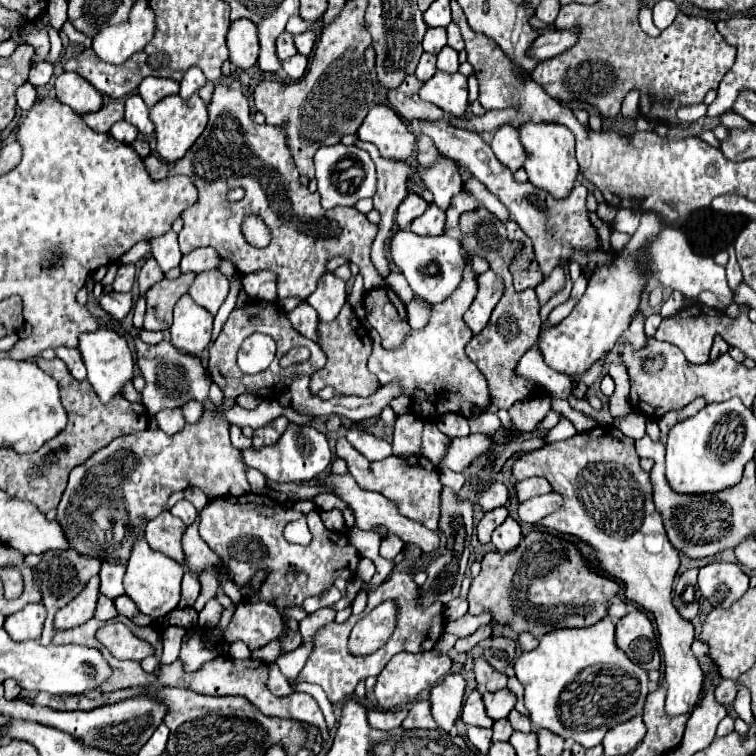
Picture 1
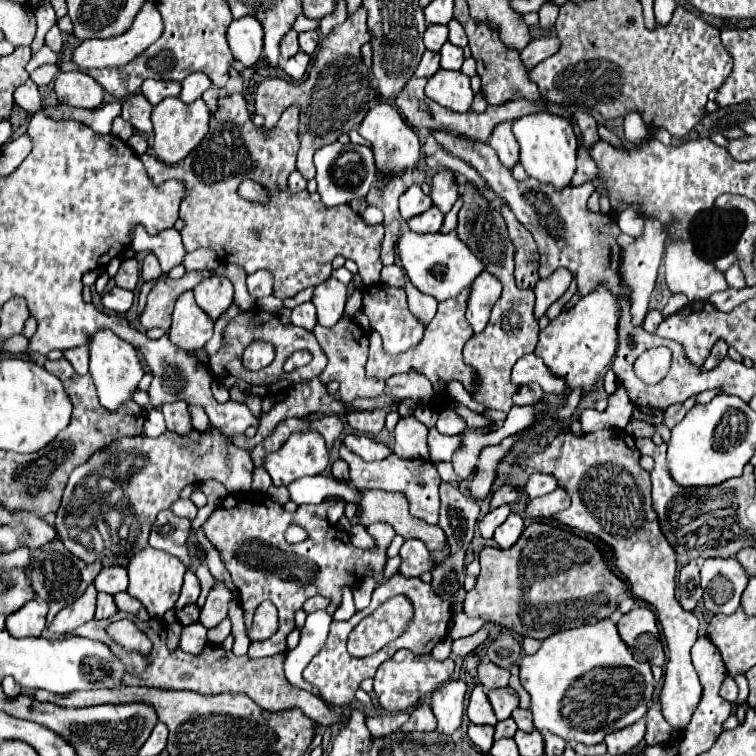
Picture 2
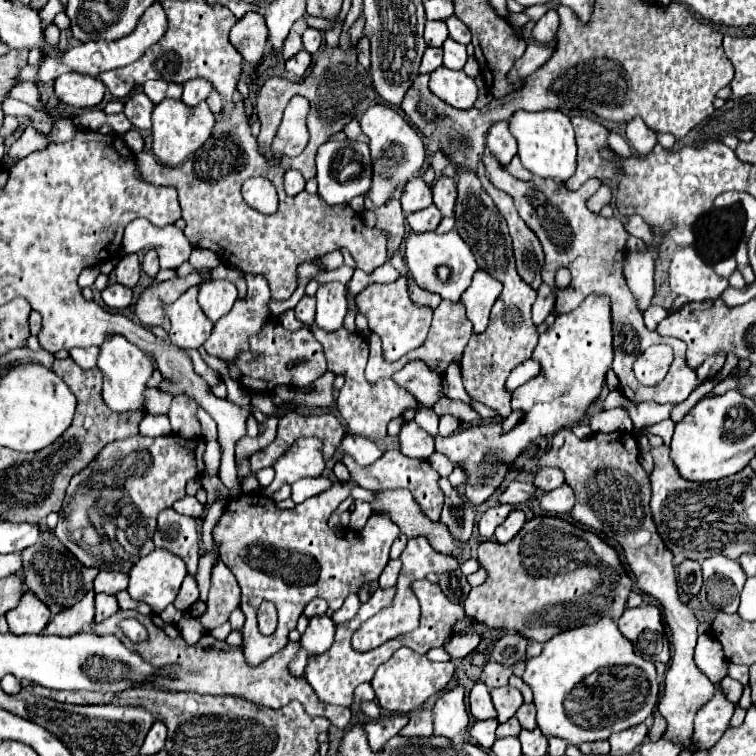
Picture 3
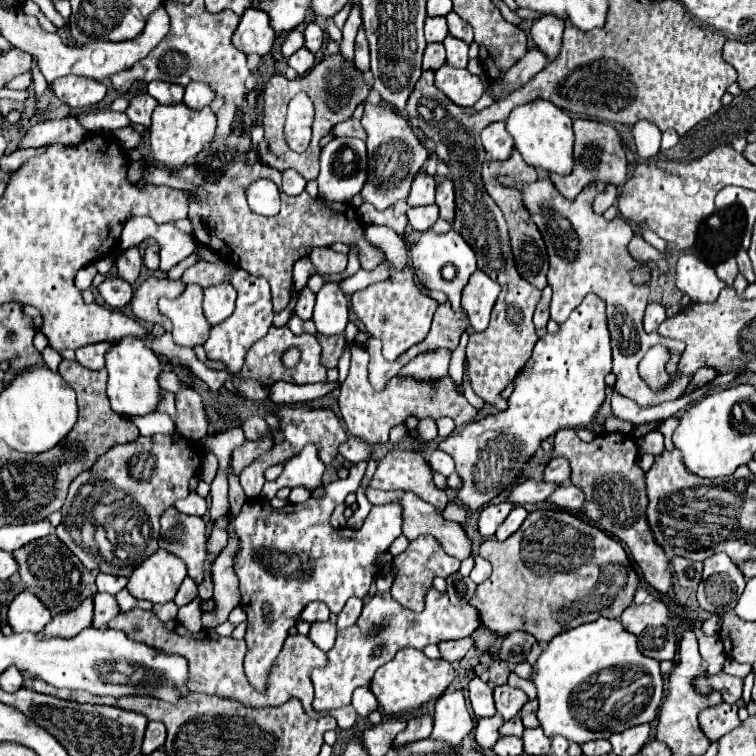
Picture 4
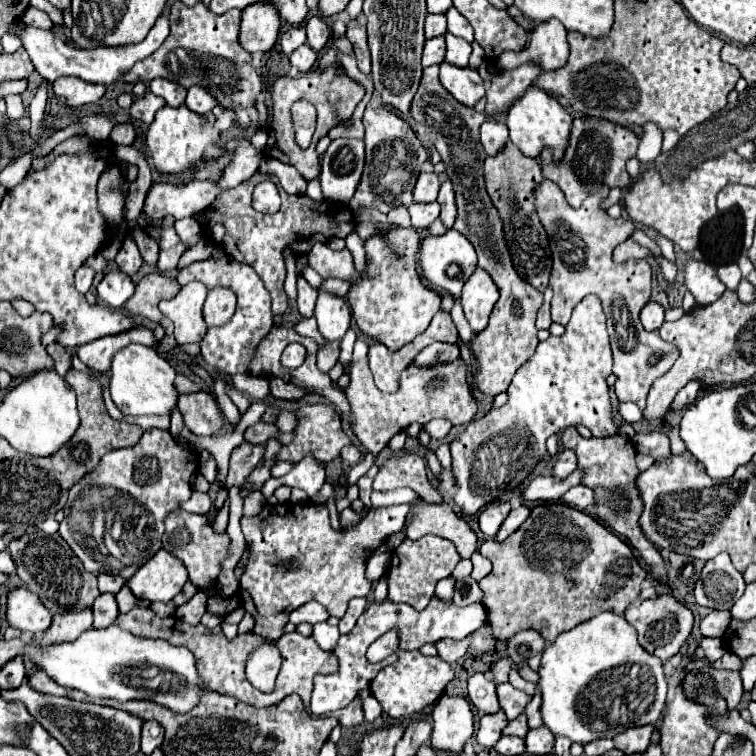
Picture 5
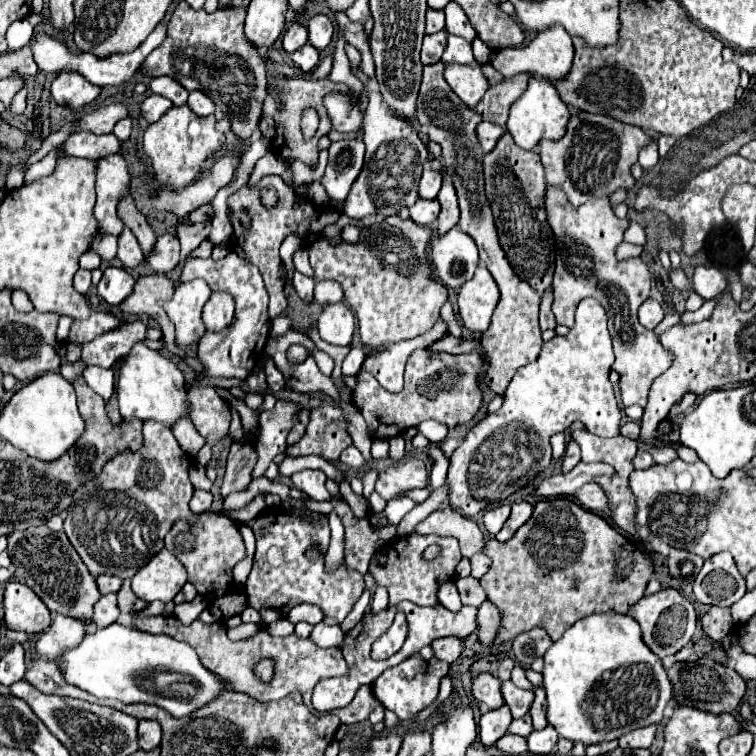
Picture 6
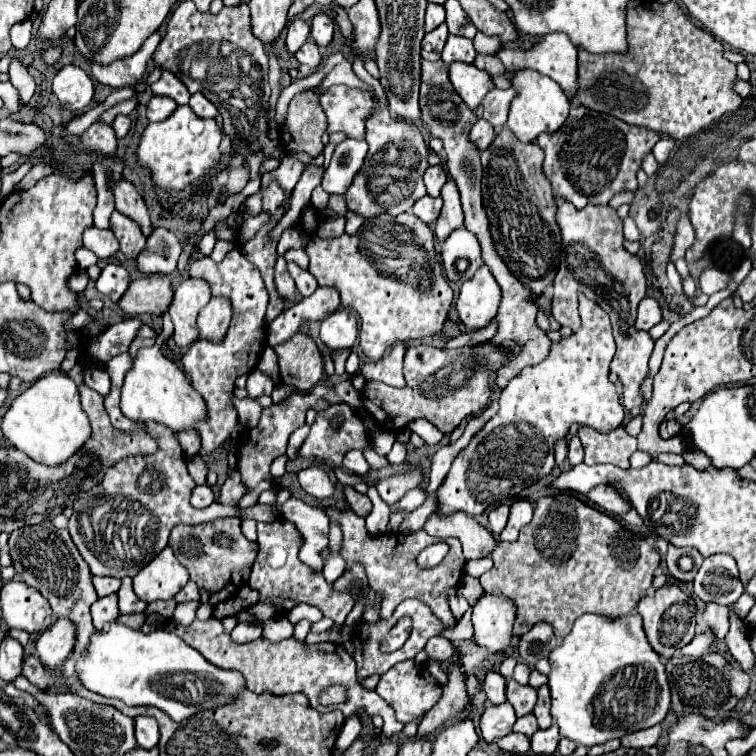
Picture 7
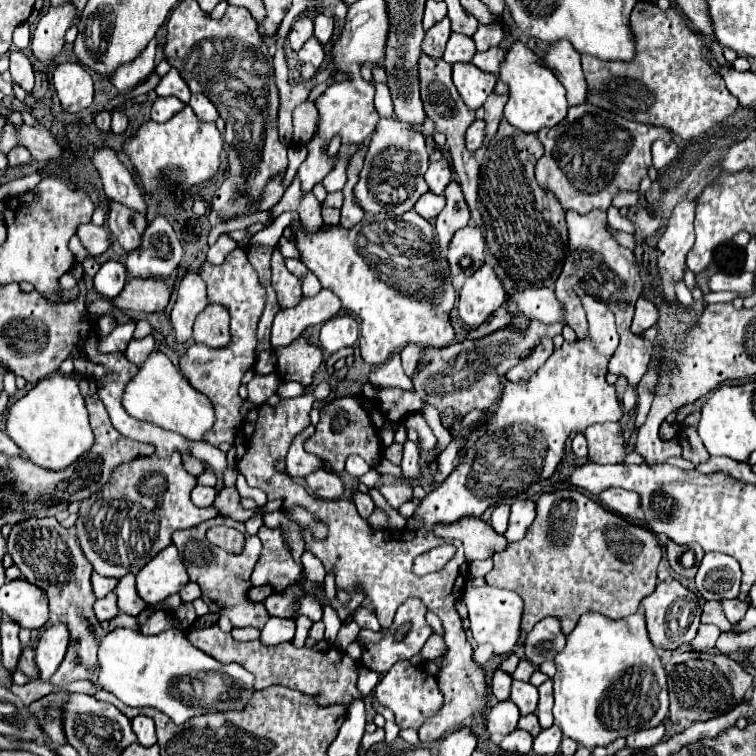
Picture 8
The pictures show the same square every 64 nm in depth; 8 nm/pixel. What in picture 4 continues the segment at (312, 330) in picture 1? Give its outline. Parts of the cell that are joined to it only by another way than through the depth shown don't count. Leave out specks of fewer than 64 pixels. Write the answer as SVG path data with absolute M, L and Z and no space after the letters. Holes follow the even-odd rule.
M304 286L298 294L298 302L296 302L296 314L302 318L302 320L310 320L312 318L312 308L314 308L314 302L316 302L316 294Z

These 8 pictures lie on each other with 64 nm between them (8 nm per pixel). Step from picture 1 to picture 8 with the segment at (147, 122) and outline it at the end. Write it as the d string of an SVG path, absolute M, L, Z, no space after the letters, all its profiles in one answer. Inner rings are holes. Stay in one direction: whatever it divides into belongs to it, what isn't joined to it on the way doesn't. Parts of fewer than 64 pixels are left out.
M156 98L152 106L152 120L156 122L168 122L174 114L178 114L186 104L180 104L176 98Z

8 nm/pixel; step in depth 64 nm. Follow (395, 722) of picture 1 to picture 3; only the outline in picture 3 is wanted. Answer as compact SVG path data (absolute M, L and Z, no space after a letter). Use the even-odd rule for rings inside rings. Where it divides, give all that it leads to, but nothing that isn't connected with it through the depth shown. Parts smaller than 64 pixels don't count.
M398 714L398 716L382 716L380 720L368 722L364 726L366 734L368 734L368 744L372 750L380 750L384 748L384 744L396 736L404 726L408 724L408 716L406 714Z

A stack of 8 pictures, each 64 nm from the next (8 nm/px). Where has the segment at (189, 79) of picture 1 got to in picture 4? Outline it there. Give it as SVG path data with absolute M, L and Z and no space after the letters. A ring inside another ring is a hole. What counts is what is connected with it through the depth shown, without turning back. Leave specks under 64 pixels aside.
M190 82L186 86L184 94L184 104L192 110L202 110L204 106L210 106L210 102L216 98L214 90L202 82Z

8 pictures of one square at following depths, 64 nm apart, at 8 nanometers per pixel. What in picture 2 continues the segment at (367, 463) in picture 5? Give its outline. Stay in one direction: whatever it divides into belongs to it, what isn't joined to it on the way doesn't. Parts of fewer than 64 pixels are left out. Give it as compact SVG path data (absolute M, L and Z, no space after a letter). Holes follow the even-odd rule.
M240 492L228 494L206 520L206 538L220 550L222 562L230 572L234 586L238 588L246 626L252 622L254 610L260 606L260 602L270 600L278 608L278 632L268 640L250 642L250 658L266 658L286 650L286 636L294 630L294 614L308 598L324 596L338 606L342 602L342 588L354 586L358 582L358 574L360 578L364 578L368 568L374 576L384 570L384 564L388 560L386 550L396 532L392 532L392 526L384 522L370 524L366 530L376 542L374 548L356 548L348 540L350 534L330 526L326 518L328 508L338 504L338 500L340 496L326 496L320 504L302 504L296 512L286 512L280 504L270 500L268 494ZM290 524L298 524L300 528L304 528L308 532L308 538L298 544L286 542L284 534Z

